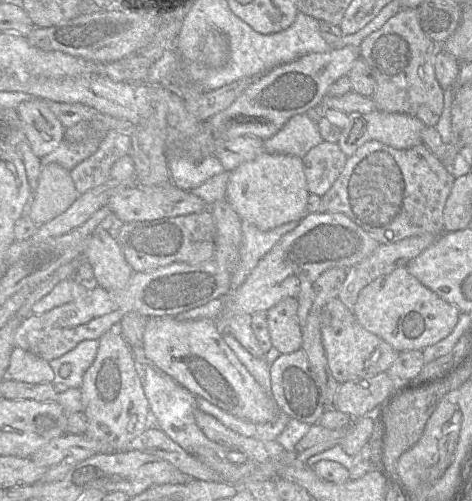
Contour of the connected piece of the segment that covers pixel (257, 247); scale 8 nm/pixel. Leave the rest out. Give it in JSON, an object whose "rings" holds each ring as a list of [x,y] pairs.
{"rings":[[[241,221],[242,243],[239,262],[231,278],[231,289],[242,285],[264,255],[283,235],[294,230],[298,224],[299,221],[291,221],[269,231],[261,231],[247,221]]]}

